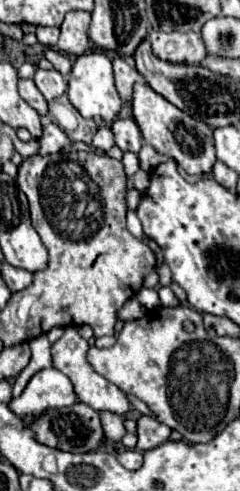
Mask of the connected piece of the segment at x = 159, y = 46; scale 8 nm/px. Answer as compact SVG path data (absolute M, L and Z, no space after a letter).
M188 31L188 33L150 33L148 35L152 43L152 51L172 63L190 63L198 65L202 61L202 41L200 35Z

